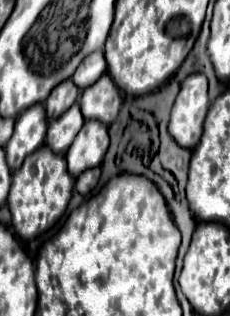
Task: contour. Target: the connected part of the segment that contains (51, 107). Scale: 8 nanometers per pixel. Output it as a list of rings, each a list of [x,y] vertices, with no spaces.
[[[65,79],[63,83],[59,83],[51,95],[47,97],[45,101],[45,111],[47,111],[47,117],[49,119],[55,119],[59,115],[63,115],[79,97],[81,89],[75,87],[75,83],[71,79]]]

